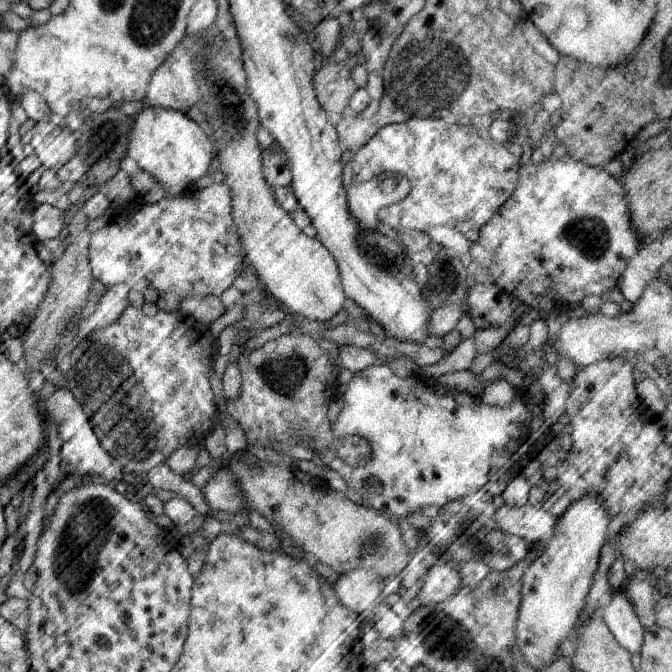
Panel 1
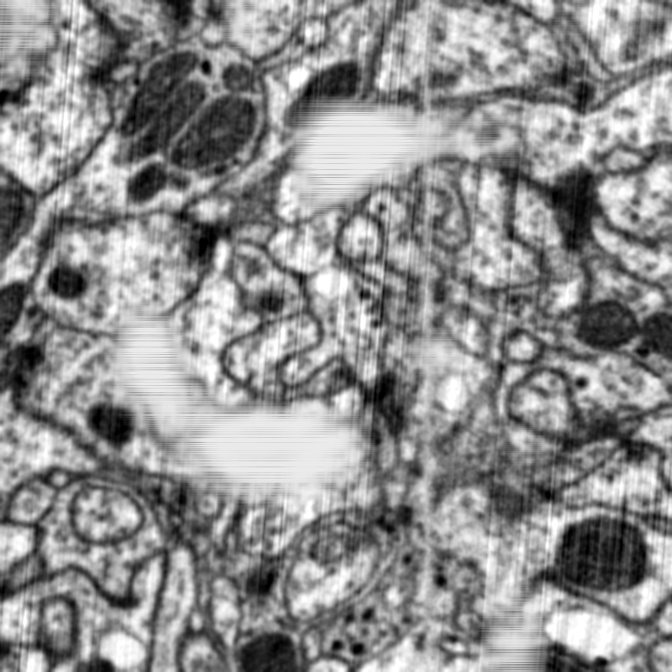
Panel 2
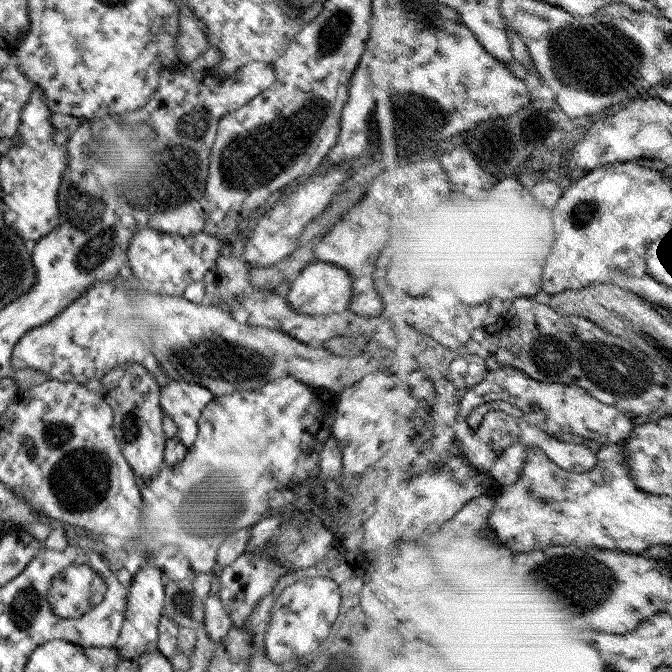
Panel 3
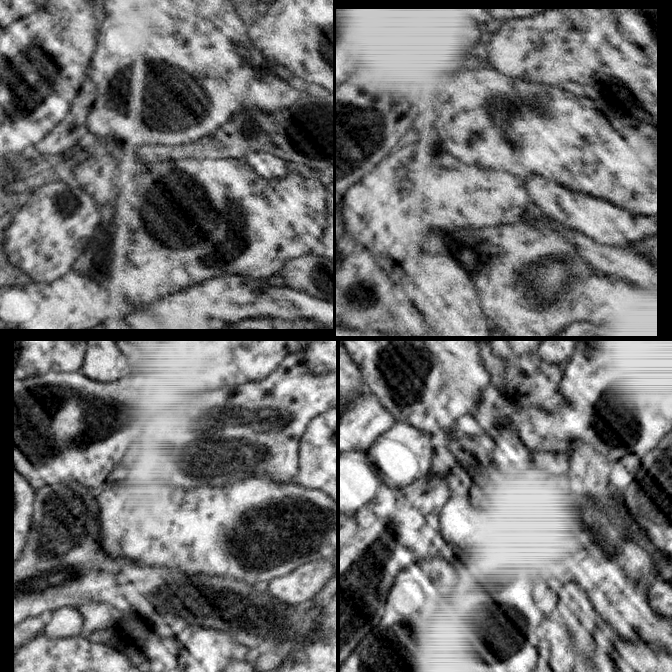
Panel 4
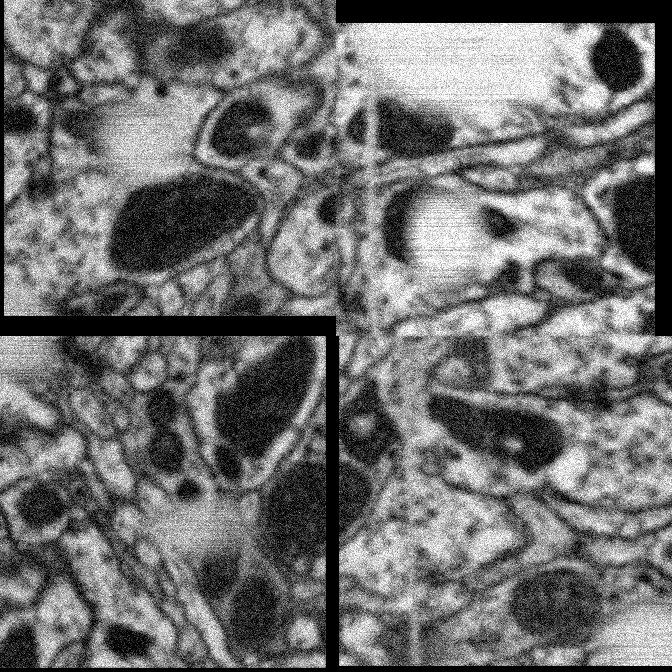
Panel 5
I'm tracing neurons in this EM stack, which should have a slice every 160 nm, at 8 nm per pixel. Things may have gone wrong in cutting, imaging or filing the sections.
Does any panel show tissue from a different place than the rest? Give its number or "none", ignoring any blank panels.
1

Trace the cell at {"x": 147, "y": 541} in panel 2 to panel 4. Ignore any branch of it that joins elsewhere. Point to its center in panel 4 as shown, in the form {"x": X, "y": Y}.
{"x": 353, "y": 567}

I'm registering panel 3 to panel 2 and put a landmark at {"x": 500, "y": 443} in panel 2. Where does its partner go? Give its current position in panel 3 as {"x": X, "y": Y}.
{"x": 465, "y": 477}

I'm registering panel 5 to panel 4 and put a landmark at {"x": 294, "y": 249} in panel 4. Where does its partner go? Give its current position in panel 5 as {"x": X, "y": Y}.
{"x": 563, "y": 262}

